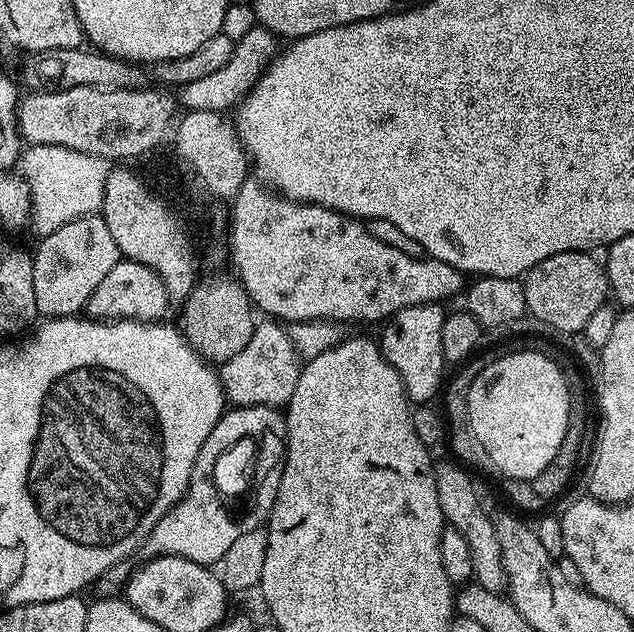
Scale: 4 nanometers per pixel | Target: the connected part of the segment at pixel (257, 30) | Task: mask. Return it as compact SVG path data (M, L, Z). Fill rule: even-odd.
M252 25L252 30L247 30L243 35L238 35L233 56L229 56L226 65L207 76L180 85L177 92L177 102L184 111L196 110L197 112L217 112L222 114L238 107L246 98L248 92L257 84L257 80L267 70L267 65L280 53L280 39L264 26Z

